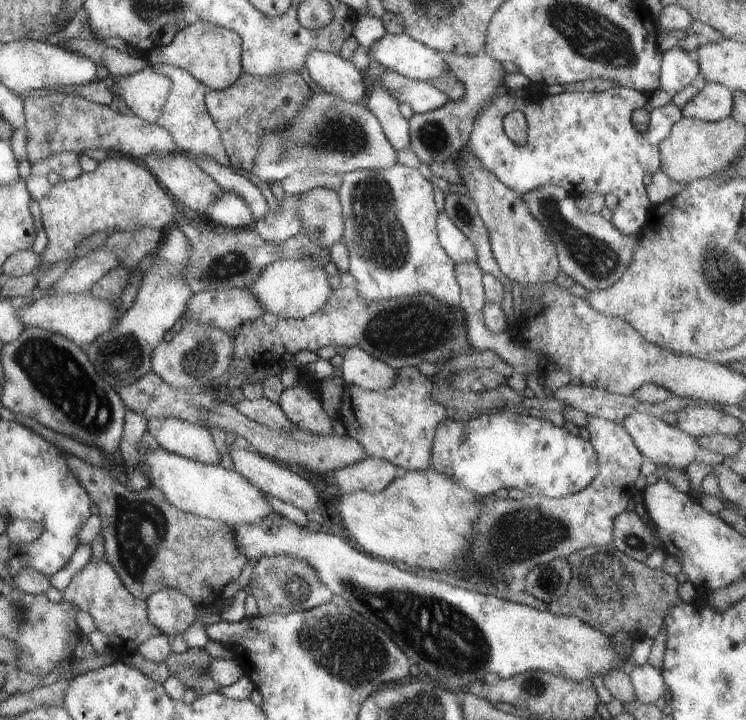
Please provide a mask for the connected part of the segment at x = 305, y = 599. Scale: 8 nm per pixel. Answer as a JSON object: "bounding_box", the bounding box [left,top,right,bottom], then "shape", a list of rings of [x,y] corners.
{"bounding_box":[247,556,331,614],"shape":[[[263,556],[255,562],[247,588],[255,592],[257,612],[263,614],[287,614],[287,612],[305,612],[329,602],[331,592],[319,582],[319,574],[303,560],[291,560],[285,556]]]}

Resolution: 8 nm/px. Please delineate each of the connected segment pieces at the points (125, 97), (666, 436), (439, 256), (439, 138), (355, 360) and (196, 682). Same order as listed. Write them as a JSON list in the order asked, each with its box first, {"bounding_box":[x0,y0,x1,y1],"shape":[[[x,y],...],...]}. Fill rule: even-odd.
[{"bounding_box":[109,66,171,124],"shape":[[[151,66],[141,68],[135,74],[125,78],[109,78],[109,90],[113,92],[115,102],[121,100],[129,112],[149,124],[161,114],[161,106],[167,100],[171,82],[165,76],[153,72]]]},{"bounding_box":[621,414,723,470],"shape":[[[627,414],[621,420],[623,430],[627,432],[627,436],[631,438],[631,442],[635,444],[635,448],[641,452],[643,458],[651,460],[655,466],[657,464],[665,464],[665,466],[673,466],[673,468],[683,468],[687,470],[691,466],[691,462],[711,468],[713,464],[723,464],[723,456],[721,454],[713,454],[703,450],[691,436],[683,434],[681,430],[677,430],[675,426],[669,426],[665,422],[661,422],[661,418],[649,416],[649,414]]]},{"bounding_box":[337,164,459,306],"shape":[[[393,164],[379,170],[355,170],[341,178],[337,190],[341,216],[343,216],[343,234],[341,240],[347,248],[349,268],[347,272],[355,280],[357,296],[365,302],[389,300],[399,296],[427,294],[437,298],[437,302],[447,306],[459,306],[459,286],[455,278],[455,264],[439,246],[437,240],[437,208],[433,198],[433,184],[419,174],[417,168],[403,164]]]},{"bounding_box":[409,52,505,164],"shape":[[[439,52],[443,62],[447,64],[449,72],[453,72],[453,78],[459,80],[465,86],[465,96],[457,102],[447,102],[445,106],[439,106],[431,112],[423,114],[413,114],[409,122],[409,150],[419,158],[421,164],[445,164],[447,160],[453,160],[457,150],[467,144],[469,134],[473,130],[475,116],[479,110],[491,102],[493,96],[497,96],[499,88],[503,86],[503,76],[505,70],[501,64],[479,52],[477,56],[455,56],[447,52]]]},{"bounding_box":[339,346,395,390],"shape":[[[357,346],[347,348],[339,372],[345,386],[357,386],[361,390],[385,390],[395,382],[393,368],[375,360]]]},{"bounding_box":[165,648,219,696],"shape":[[[191,648],[183,654],[169,654],[165,658],[165,666],[169,670],[169,676],[175,676],[181,680],[185,690],[195,690],[197,696],[219,692],[219,684],[215,684],[209,674],[209,654],[201,648]]]}]

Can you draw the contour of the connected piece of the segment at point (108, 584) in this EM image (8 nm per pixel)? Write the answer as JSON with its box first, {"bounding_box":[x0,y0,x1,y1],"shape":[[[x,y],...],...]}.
{"bounding_box":[61,560,175,650],"shape":[[[89,560],[65,586],[61,592],[61,602],[67,602],[75,606],[81,612],[87,612],[93,618],[95,630],[103,632],[111,640],[115,640],[125,650],[135,650],[135,646],[143,644],[149,638],[163,636],[167,640],[175,640],[175,636],[159,632],[149,620],[147,620],[147,604],[143,600],[135,600],[121,584],[113,568],[105,560]]]}

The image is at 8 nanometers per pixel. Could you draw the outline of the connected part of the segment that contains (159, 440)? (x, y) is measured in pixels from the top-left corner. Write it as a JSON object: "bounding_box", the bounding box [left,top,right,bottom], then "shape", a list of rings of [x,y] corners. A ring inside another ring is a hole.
{"bounding_box":[147,418,221,464],"shape":[[[149,418],[147,434],[151,434],[155,438],[155,444],[169,454],[199,464],[221,464],[213,436],[209,428],[201,424],[189,424],[177,418]]]}

